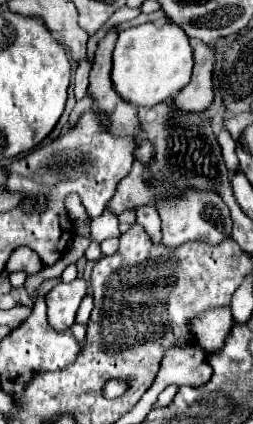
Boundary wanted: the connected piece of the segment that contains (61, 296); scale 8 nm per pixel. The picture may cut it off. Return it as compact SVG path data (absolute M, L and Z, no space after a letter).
M76 278L70 284L58 282L46 294L48 320L54 330L68 330L74 324L74 316L84 294L86 294L86 282L80 278Z

